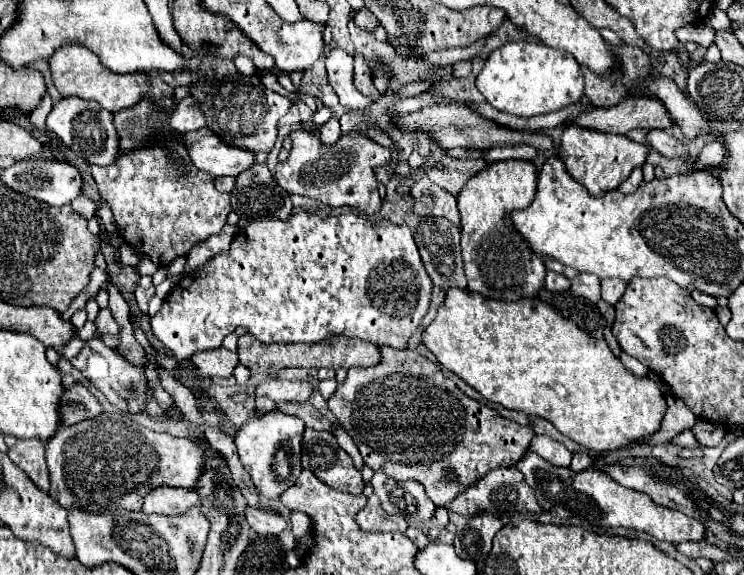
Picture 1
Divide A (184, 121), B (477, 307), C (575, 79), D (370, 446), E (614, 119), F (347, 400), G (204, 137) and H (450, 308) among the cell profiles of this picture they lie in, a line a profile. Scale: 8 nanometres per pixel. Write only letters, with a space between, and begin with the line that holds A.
A
B H
C
D F
E
G

